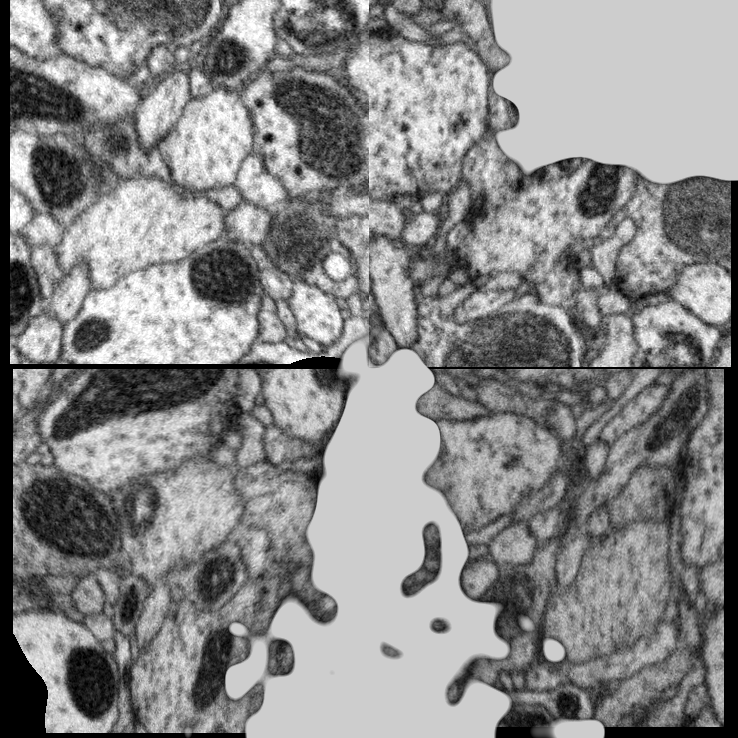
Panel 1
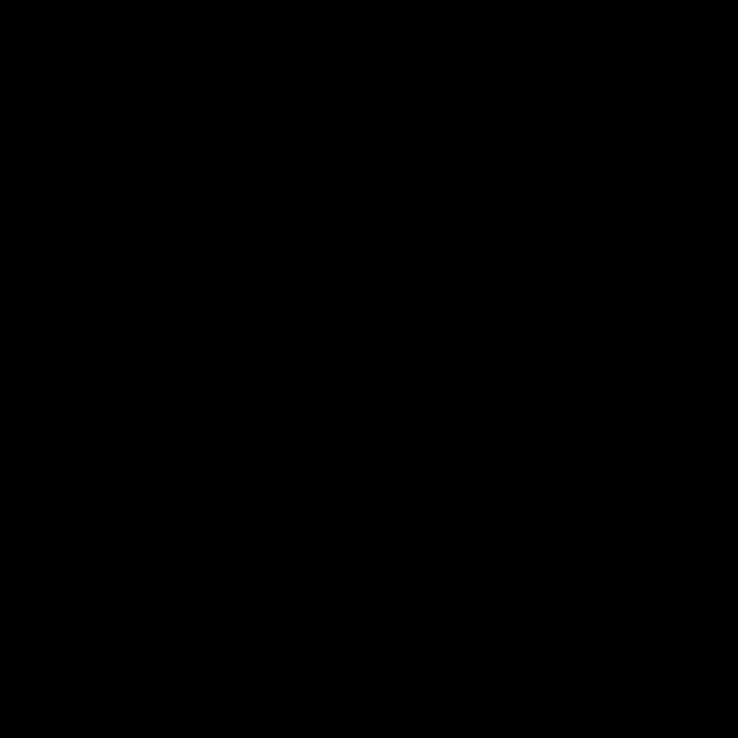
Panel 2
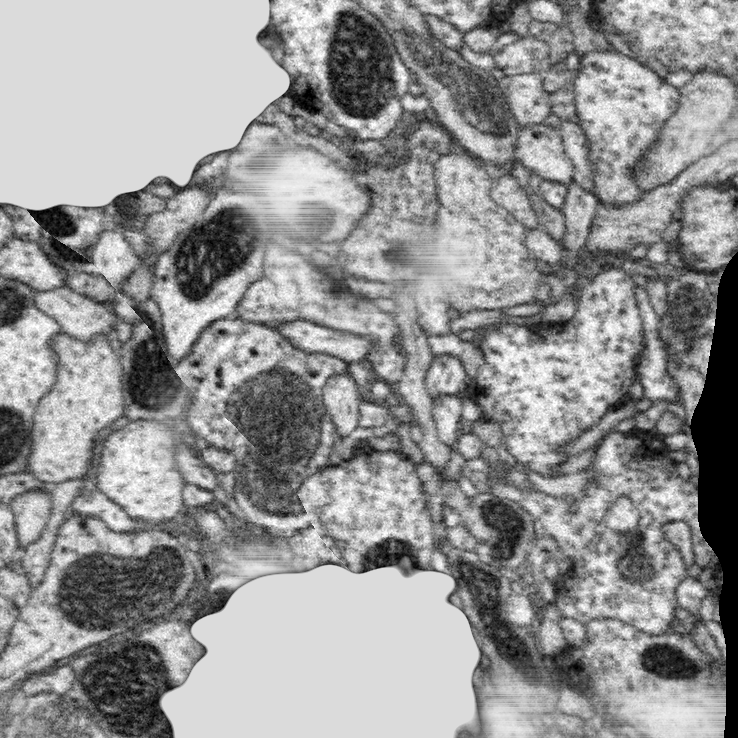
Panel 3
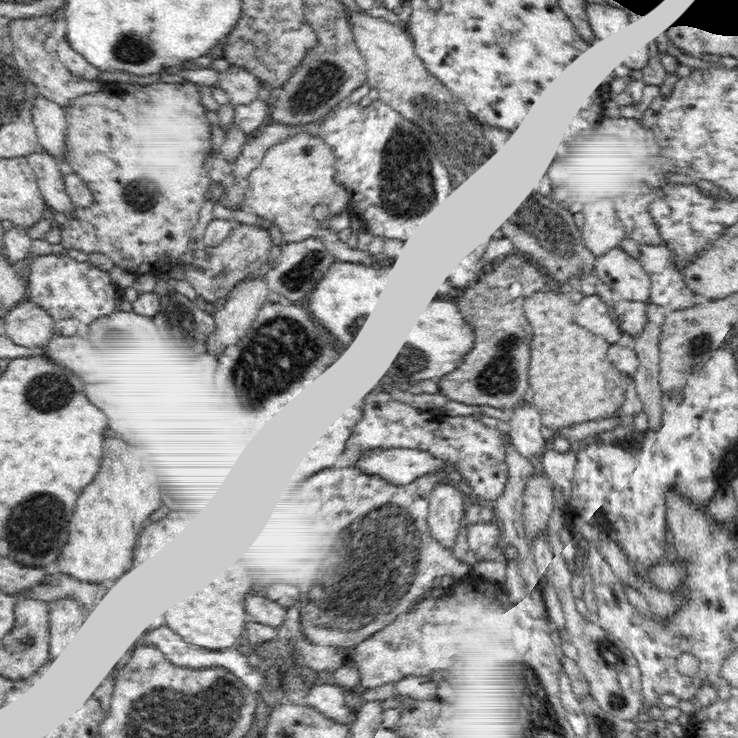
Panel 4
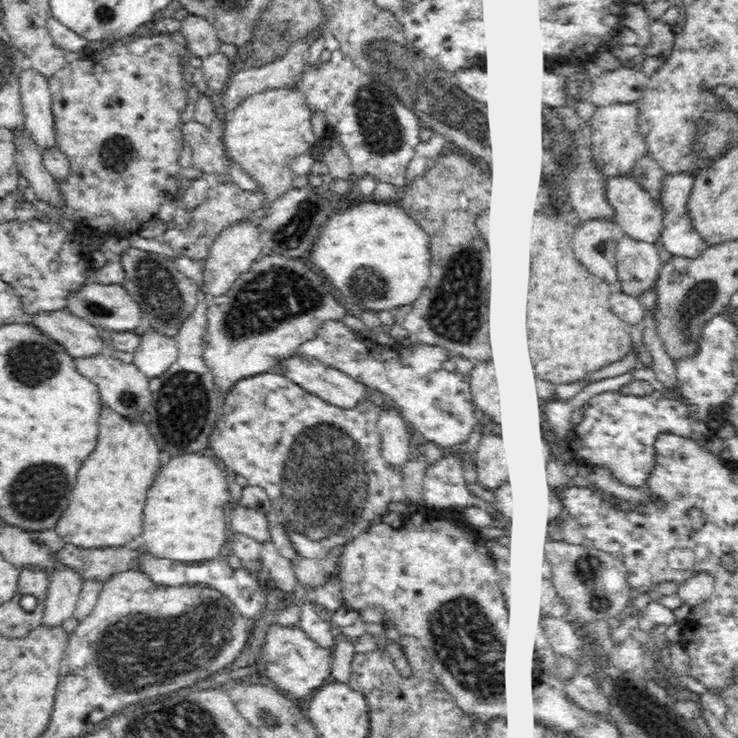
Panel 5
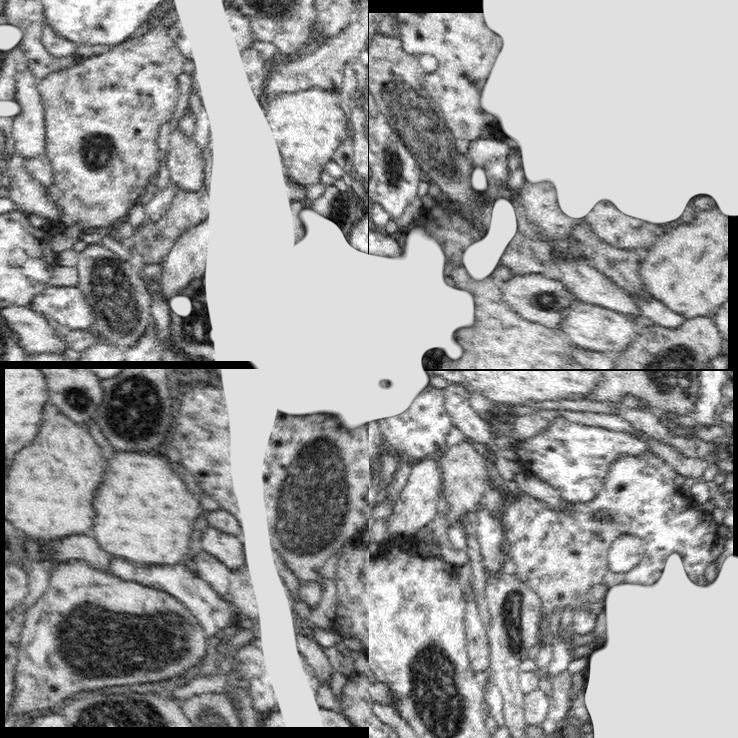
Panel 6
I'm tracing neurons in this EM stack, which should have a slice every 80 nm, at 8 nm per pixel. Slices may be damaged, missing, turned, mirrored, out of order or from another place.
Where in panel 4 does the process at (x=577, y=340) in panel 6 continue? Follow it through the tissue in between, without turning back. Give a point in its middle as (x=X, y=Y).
(x=632, y=314)

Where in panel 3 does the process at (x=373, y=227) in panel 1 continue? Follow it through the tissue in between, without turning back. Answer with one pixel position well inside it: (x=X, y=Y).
(x=446, y=376)

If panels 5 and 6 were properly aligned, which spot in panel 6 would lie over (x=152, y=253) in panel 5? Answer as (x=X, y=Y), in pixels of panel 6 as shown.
(x=115, y=257)

